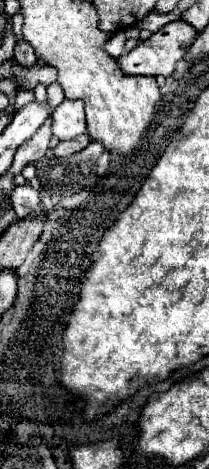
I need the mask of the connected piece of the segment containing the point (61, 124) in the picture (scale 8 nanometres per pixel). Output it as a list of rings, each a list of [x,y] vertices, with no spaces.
[[[64,100],[52,120],[52,134],[58,140],[72,140],[80,134],[86,134],[86,118],[84,118],[84,102],[82,100]]]

